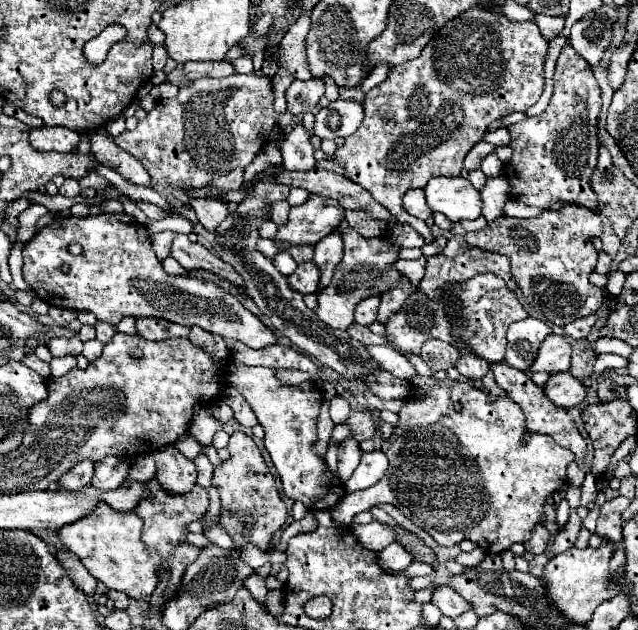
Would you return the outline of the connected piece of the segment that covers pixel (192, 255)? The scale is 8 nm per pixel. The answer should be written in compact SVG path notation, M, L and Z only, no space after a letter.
M176 233L176 239L172 243L172 257L186 269L186 271L194 271L194 269L206 269L206 271L212 271L216 273L218 277L230 281L230 283L236 283L238 287L246 289L244 285L244 279L240 277L240 273L224 263L222 259L214 257L204 245L200 243L192 243L186 235L182 233Z

